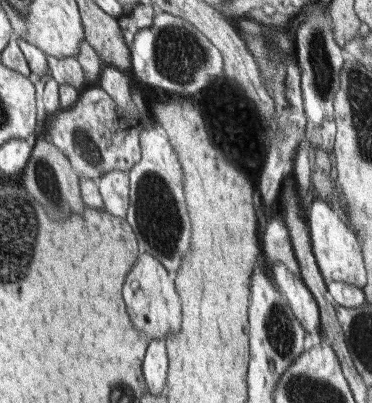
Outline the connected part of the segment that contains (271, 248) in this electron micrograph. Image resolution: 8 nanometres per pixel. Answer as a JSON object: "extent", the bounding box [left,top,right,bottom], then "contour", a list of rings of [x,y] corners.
{"extent":[260,218,299,275],"contour":[[[271,218],[262,232],[262,247],[260,253],[268,265],[274,262],[284,262],[288,270],[299,275],[298,261],[296,261],[288,227],[283,220]]]}

